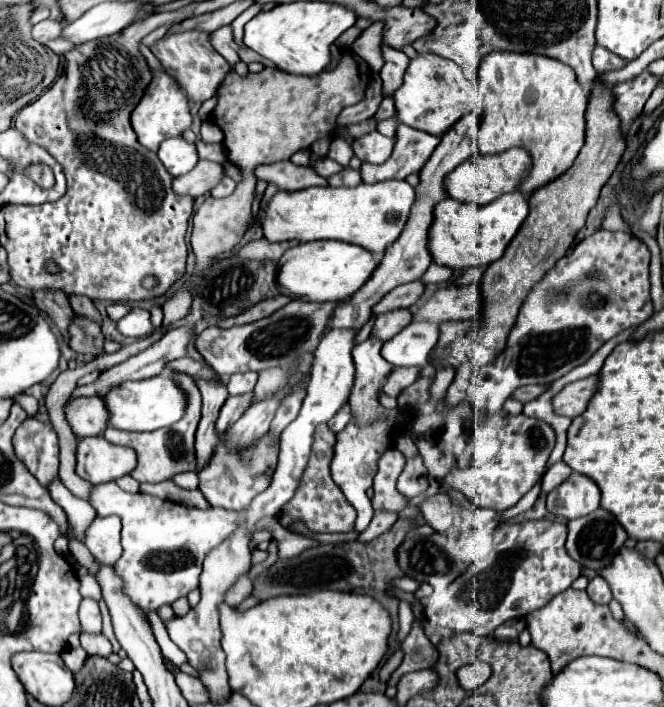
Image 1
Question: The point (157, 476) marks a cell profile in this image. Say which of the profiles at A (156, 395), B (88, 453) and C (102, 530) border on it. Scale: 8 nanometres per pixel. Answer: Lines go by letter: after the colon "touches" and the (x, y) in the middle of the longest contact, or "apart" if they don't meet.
A: touches (162, 427)
B: touches (126, 446)
C: apart

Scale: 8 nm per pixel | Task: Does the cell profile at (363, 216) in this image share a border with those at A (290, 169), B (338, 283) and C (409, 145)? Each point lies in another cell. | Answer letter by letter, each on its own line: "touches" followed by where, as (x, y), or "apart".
A: touches (302, 188)
B: touches (346, 242)
C: touches (383, 180)

